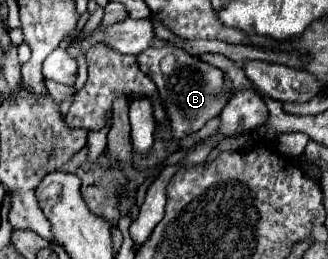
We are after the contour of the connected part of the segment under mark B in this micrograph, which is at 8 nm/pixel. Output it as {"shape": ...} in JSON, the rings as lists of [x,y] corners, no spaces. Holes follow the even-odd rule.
{"shape":[[[161,46],[161,48],[147,48],[143,52],[139,52],[137,56],[137,66],[139,70],[143,70],[143,74],[147,74],[155,86],[159,88],[159,96],[163,98],[167,116],[171,120],[171,128],[173,128],[173,142],[167,144],[169,150],[175,150],[179,140],[187,134],[193,134],[197,130],[201,130],[205,126],[207,120],[215,118],[221,114],[221,108],[227,104],[227,90],[223,84],[223,72],[199,58],[191,58],[187,56],[183,50],[175,48],[175,46]],[[165,56],[173,56],[175,58],[175,66],[169,74],[165,74],[161,70],[161,60]]]}

